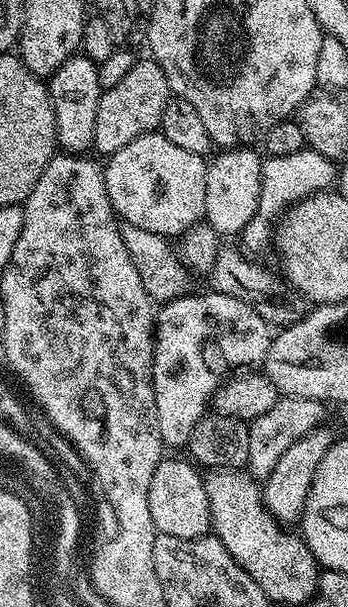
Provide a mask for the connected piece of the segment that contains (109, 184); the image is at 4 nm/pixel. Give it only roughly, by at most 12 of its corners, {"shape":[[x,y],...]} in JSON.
{"shape":[[155,131],[103,165],[123,223],[180,238],[205,219],[205,157]]}

